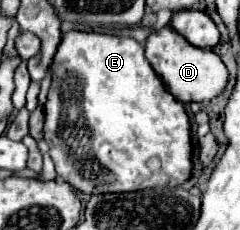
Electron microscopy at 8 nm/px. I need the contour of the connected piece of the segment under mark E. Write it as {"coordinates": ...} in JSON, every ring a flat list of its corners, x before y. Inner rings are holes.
{"coordinates":[[66,32,62,36,62,42,58,46,58,52,54,56,54,62,50,66,52,72,52,86,48,92,48,100,44,104,44,140,48,142,50,150,48,154,54,160,56,176,68,182,76,192,84,194,108,194,108,192,134,192,134,190,146,190,146,188,158,188,158,186,182,186,192,178,192,156,194,156,194,144,192,144,192,126,190,118,186,114,186,108,180,100,176,100,162,84,162,80,156,76,148,60,144,58,144,48,134,38,124,36,110,36,110,34,96,34,96,32]]}

